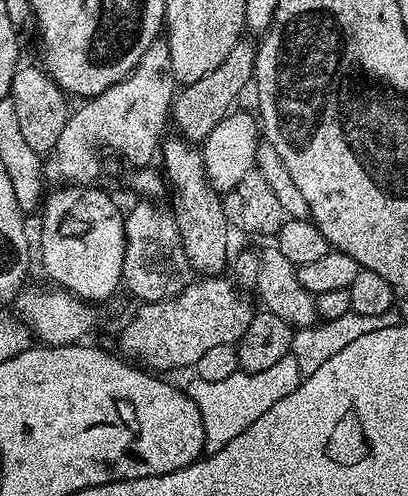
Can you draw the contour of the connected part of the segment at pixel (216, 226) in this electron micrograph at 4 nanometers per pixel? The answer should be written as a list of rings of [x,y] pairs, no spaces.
[[[164,137],[161,142],[164,177],[173,186],[173,208],[171,207],[181,244],[192,271],[202,277],[216,277],[224,273],[229,264],[229,236],[231,229],[225,220],[222,197],[215,191],[205,176],[203,155],[198,145],[186,142],[181,137]]]

